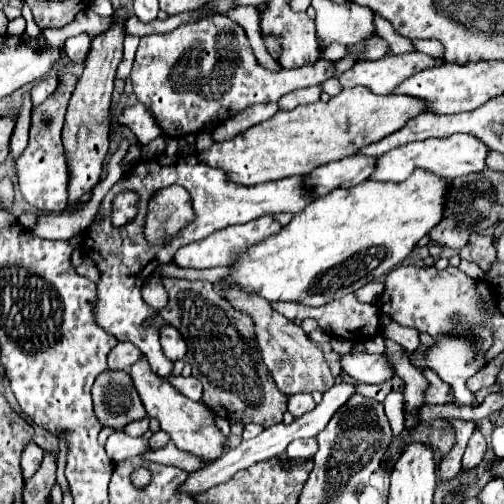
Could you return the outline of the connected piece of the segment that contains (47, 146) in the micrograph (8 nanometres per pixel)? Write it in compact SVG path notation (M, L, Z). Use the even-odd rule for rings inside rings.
M64 72L60 76L56 92L52 96L48 96L42 104L34 106L28 146L16 158L20 192L30 206L34 206L42 212L62 212L68 204L70 170L68 170L68 164L66 164L66 152L64 152L64 144L62 144L62 126L64 126L64 114L66 114L66 108L68 108L68 100L70 100L70 94L72 94L76 82L78 82L78 78L74 74ZM44 116L50 116L52 124L44 124Z

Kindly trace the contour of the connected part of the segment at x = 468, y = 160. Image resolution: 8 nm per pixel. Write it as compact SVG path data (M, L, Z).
M448 136L444 140L422 140L416 144L404 144L400 148L394 148L392 152L386 152L376 160L374 172L370 174L370 180L376 182L404 182L412 176L416 168L422 168L426 172L432 172L440 178L458 178L472 172L484 170L488 148L486 144L480 144L476 136Z

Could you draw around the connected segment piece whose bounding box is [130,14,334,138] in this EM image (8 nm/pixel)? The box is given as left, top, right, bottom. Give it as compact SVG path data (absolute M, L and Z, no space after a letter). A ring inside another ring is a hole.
M214 14L198 22L182 24L168 34L144 36L140 40L140 46L134 58L130 82L134 86L138 100L146 104L148 108L152 108L152 114L158 120L162 132L170 138L182 138L186 134L200 132L208 124L220 126L224 120L232 118L234 114L242 112L254 102L278 102L284 94L290 94L294 90L308 88L308 86L320 86L332 76L334 76L334 62L322 56L314 64L302 66L302 68L292 68L292 70L282 68L280 72L270 72L262 68L252 54L252 48L244 30L236 22L232 22L228 16Z

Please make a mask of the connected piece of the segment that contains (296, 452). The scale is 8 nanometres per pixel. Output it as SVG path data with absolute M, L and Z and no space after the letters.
M296 440L286 448L288 458L312 458L316 454L316 440Z

